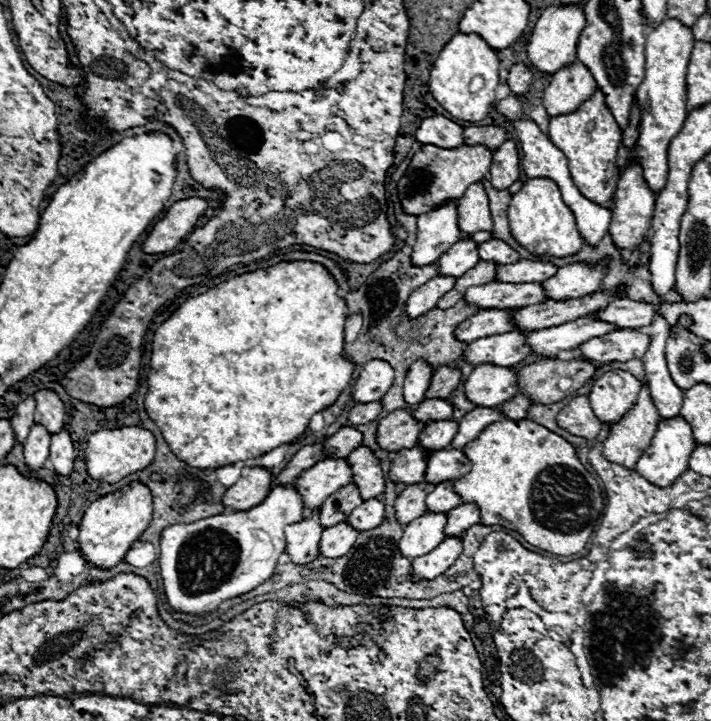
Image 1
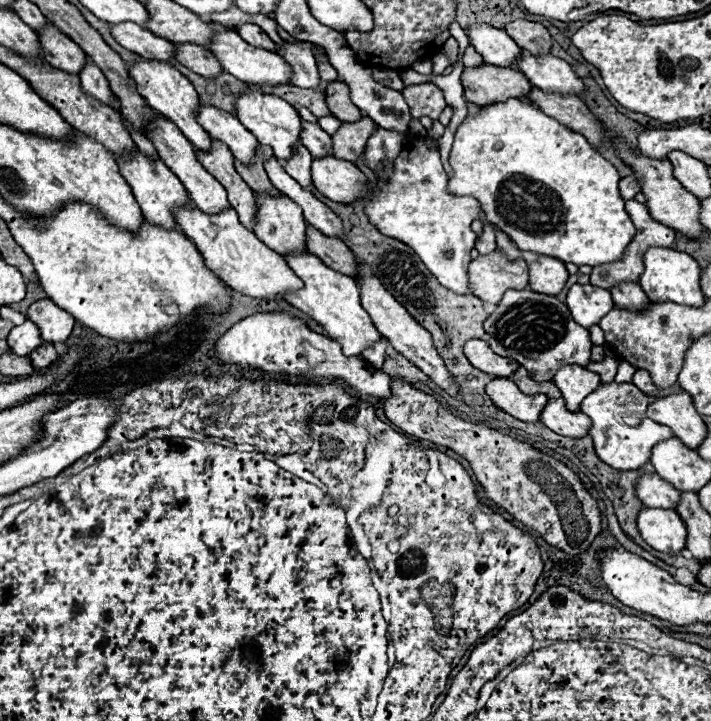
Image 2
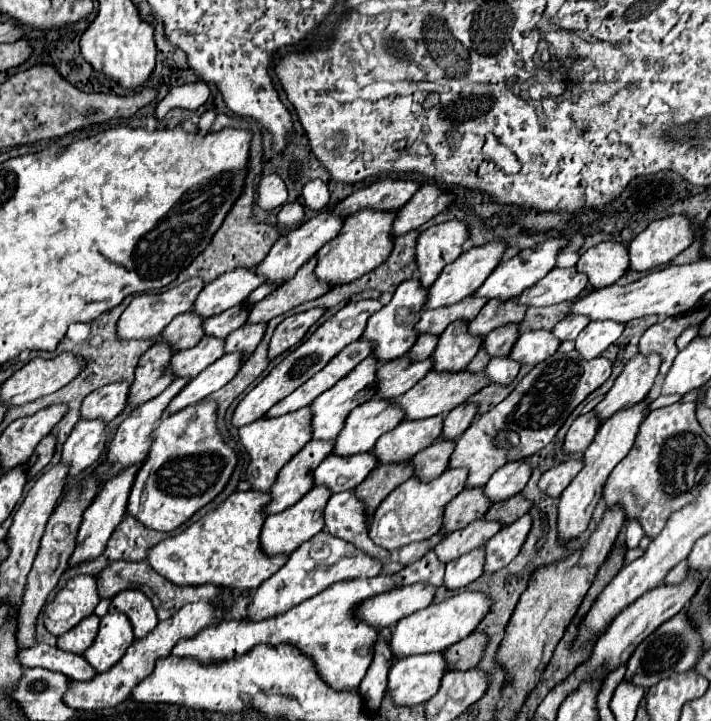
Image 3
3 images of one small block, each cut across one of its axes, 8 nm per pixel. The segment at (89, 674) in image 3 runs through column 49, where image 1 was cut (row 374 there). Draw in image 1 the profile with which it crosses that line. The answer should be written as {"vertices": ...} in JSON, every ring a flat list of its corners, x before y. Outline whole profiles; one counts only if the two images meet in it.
{"vertices":[[656,316,648,332,652,336,652,342,648,346,648,352,642,356,642,364,646,372,646,384,650,388,650,398,662,420,676,418,680,414,684,392,674,384,666,366,664,348,670,334,666,320]]}

